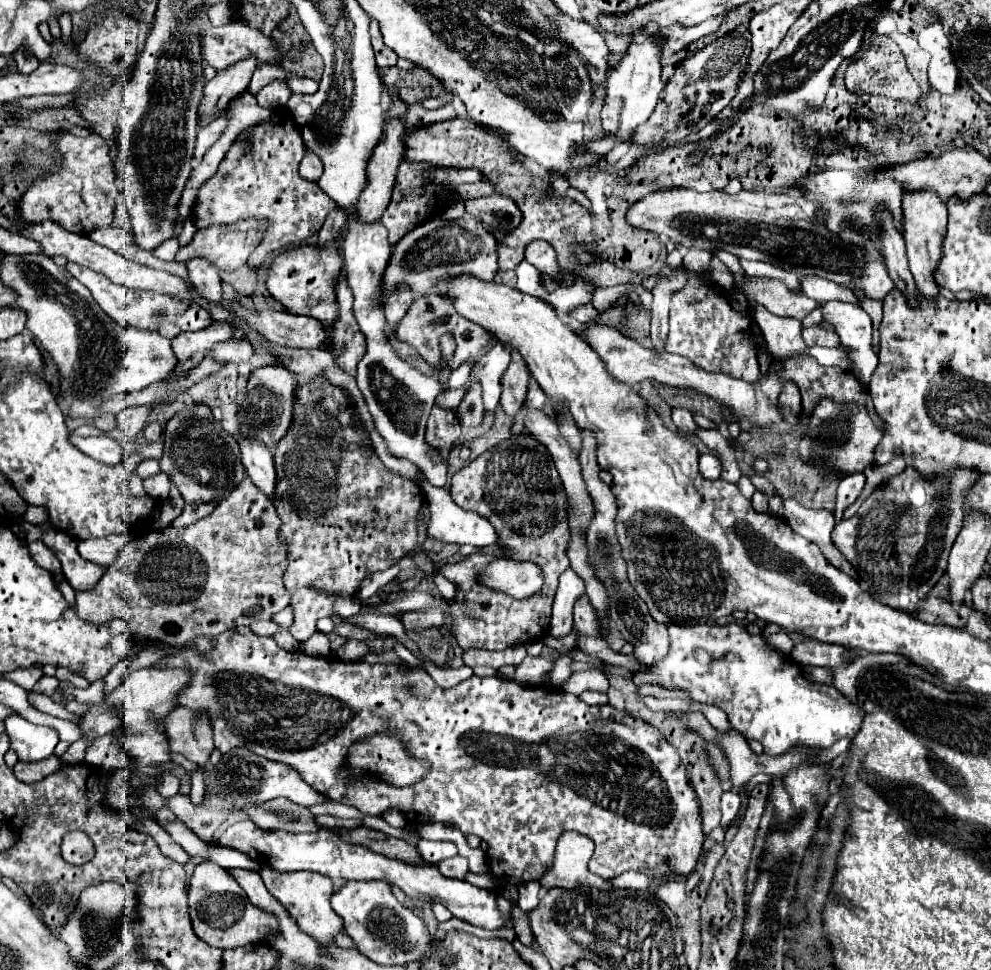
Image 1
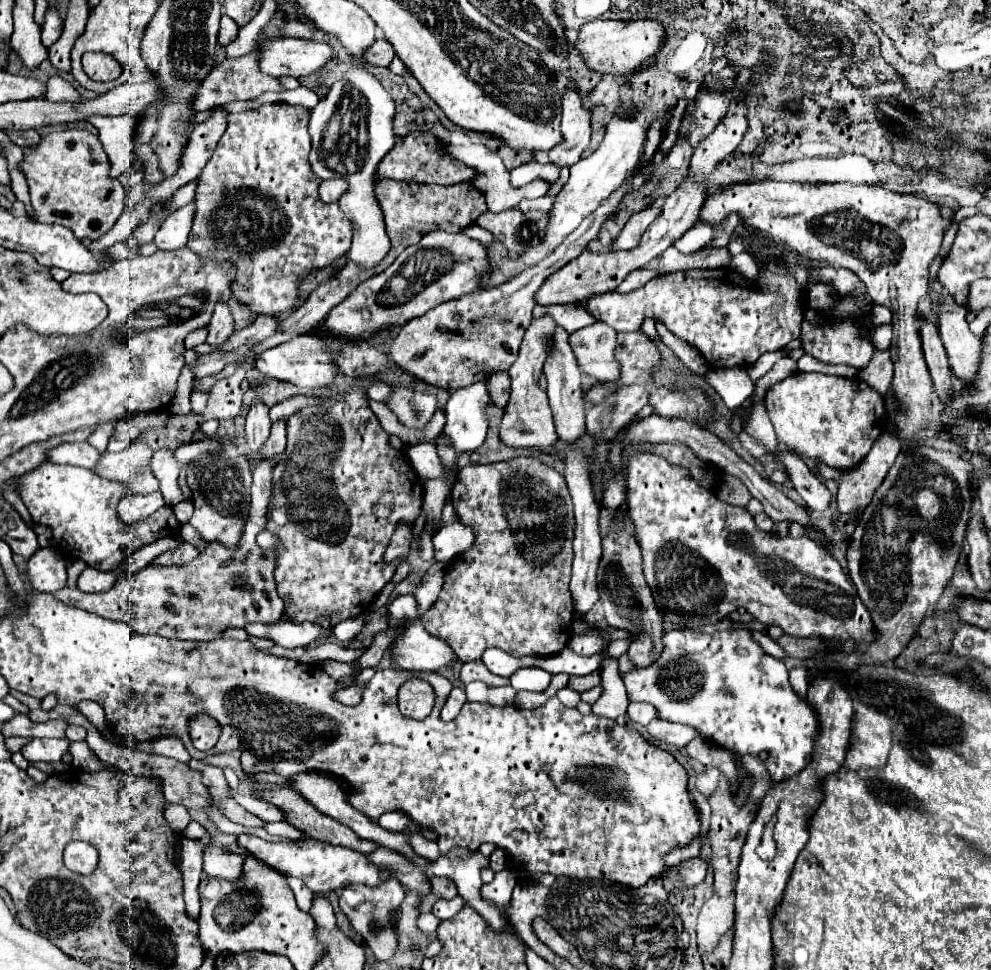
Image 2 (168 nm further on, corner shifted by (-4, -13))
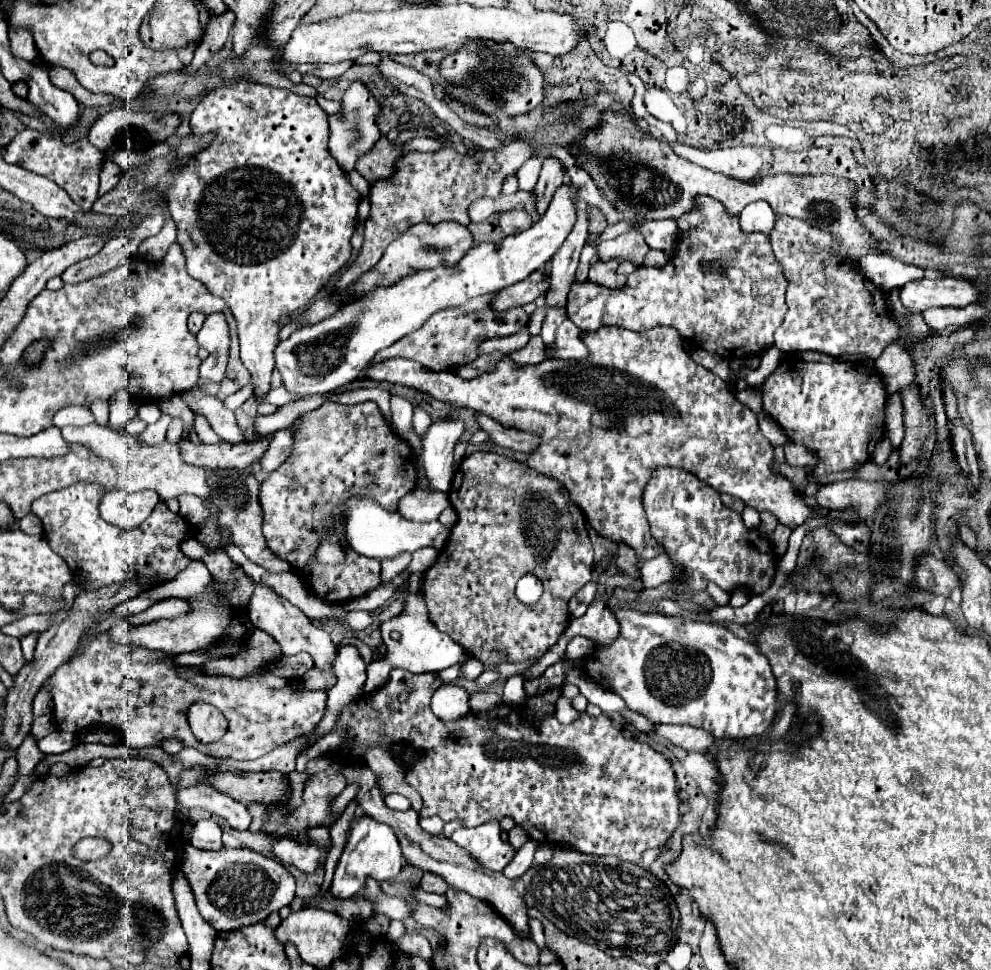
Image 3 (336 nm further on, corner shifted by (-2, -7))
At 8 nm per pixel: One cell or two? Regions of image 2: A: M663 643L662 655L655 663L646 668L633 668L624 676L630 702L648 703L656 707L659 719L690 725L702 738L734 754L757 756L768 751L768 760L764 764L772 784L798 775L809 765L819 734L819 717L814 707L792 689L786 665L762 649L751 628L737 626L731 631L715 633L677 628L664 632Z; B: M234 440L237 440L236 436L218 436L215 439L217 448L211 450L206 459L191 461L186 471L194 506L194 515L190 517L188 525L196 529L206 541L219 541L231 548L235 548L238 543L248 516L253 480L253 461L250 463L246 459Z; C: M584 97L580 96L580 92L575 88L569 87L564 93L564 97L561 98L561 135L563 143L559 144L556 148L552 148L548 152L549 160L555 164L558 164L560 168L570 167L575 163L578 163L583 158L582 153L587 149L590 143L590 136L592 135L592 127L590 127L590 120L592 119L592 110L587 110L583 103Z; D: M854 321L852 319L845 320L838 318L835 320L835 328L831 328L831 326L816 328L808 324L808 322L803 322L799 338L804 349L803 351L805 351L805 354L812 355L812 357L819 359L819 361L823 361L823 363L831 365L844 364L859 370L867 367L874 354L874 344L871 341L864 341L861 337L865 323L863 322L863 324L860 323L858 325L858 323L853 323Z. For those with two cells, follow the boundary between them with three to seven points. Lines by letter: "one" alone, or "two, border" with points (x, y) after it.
A: one
B: one
C: one
D: one

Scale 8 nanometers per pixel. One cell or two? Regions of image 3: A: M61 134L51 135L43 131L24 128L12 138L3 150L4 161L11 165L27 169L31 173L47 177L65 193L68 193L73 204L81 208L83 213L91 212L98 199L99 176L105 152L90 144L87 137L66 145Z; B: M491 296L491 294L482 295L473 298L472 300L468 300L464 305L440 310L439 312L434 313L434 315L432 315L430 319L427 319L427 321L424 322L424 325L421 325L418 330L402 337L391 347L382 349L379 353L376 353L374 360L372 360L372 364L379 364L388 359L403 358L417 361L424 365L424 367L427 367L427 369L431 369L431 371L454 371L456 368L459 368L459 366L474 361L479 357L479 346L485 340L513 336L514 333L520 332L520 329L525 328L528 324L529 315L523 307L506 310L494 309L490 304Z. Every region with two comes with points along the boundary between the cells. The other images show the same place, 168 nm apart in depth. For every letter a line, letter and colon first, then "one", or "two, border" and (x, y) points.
A: one
B: one

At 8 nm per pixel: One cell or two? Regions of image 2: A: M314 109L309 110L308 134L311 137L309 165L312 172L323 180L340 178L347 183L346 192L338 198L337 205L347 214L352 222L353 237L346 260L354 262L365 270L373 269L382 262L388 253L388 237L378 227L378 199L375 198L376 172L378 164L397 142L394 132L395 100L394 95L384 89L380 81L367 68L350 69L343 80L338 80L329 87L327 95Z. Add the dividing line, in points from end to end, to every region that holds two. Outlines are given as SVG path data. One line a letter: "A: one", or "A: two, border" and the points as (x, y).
A: one

